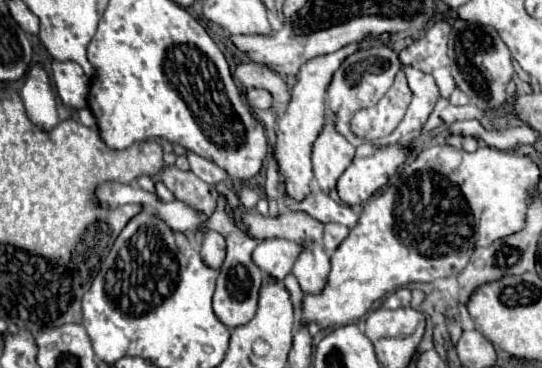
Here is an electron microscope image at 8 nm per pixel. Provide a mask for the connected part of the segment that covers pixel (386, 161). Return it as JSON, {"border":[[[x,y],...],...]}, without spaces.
{"border":[[[388,145],[380,151],[376,151],[372,157],[356,157],[350,167],[346,169],[346,173],[342,173],[342,177],[338,179],[338,185],[336,185],[336,191],[338,191],[338,197],[344,205],[362,205],[364,201],[368,201],[372,197],[374,191],[378,191],[382,185],[388,183],[388,177],[396,173],[396,169],[408,159],[410,155],[410,147],[408,145]]]}

